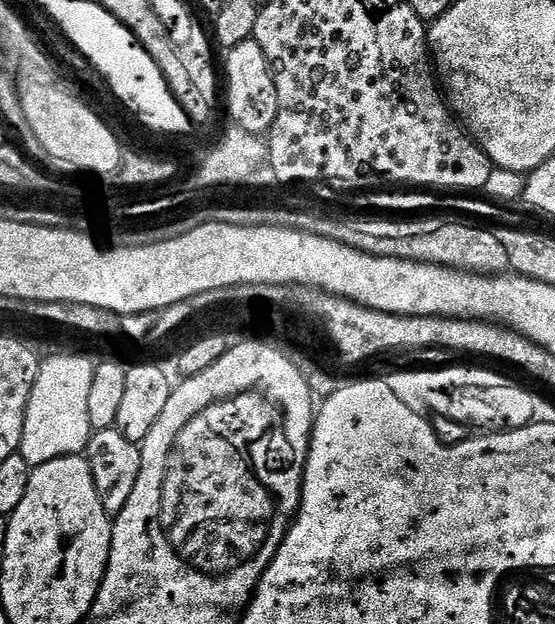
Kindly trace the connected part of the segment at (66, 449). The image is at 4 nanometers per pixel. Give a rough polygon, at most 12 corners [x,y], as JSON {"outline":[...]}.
{"outline":[[55,358],[26,406],[29,466],[83,453],[92,371]]}

